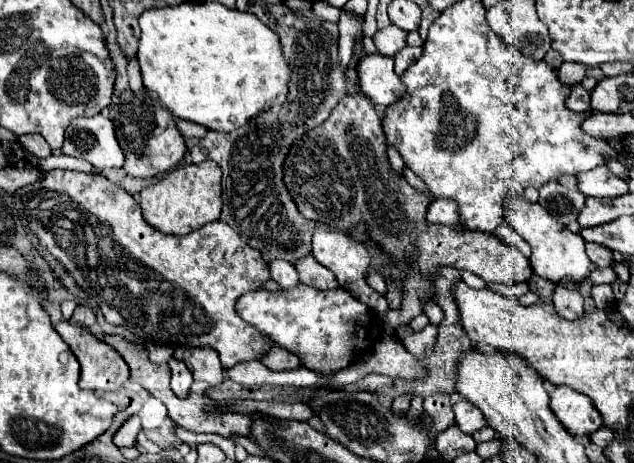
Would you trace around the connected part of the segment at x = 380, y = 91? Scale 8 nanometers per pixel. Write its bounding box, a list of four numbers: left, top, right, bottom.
[356,53,404,111]

